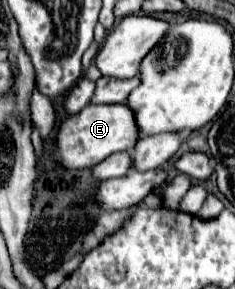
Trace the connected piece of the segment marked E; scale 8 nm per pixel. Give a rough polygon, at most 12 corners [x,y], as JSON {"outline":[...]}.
{"outline":[[89,104],[61,124],[55,160],[93,168],[131,152],[127,104]]}

